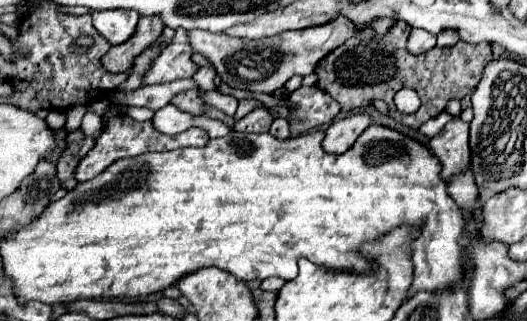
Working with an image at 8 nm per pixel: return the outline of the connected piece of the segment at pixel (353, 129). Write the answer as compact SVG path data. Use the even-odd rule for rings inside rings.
M351 114L343 120L337 120L329 124L323 138L323 150L331 154L343 154L347 152L355 140L361 136L361 132L369 126L371 118L367 114Z

